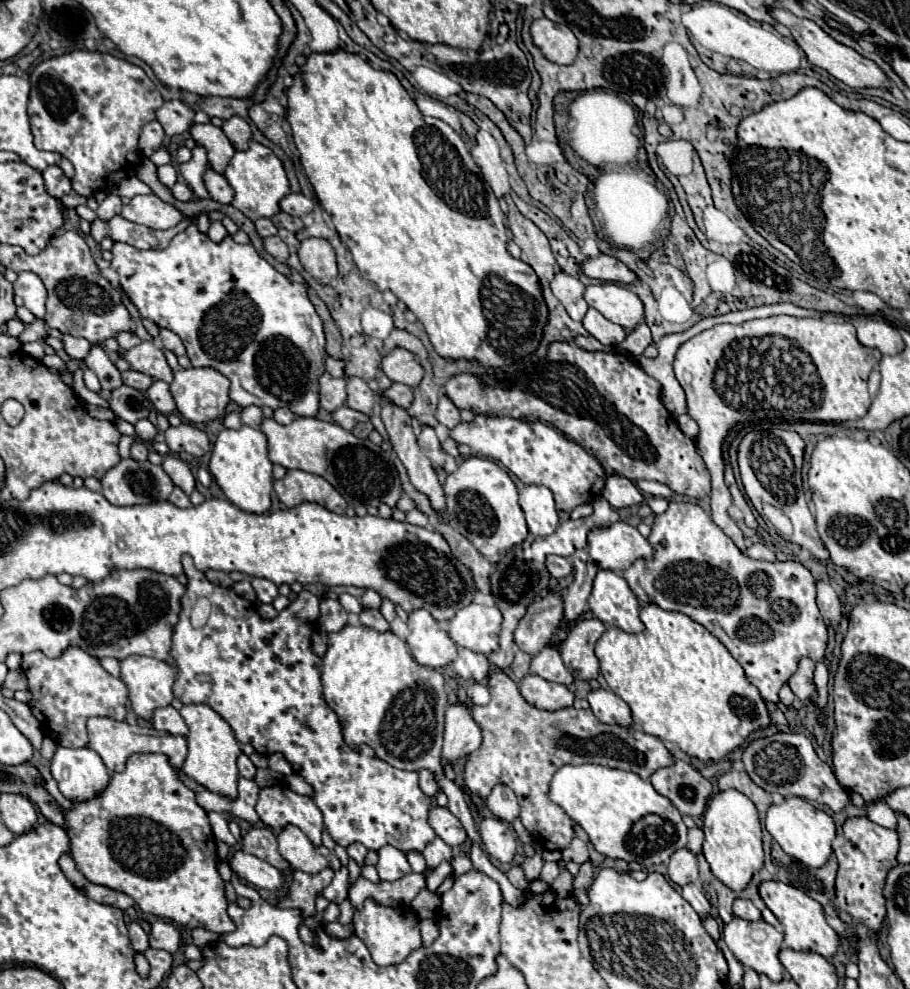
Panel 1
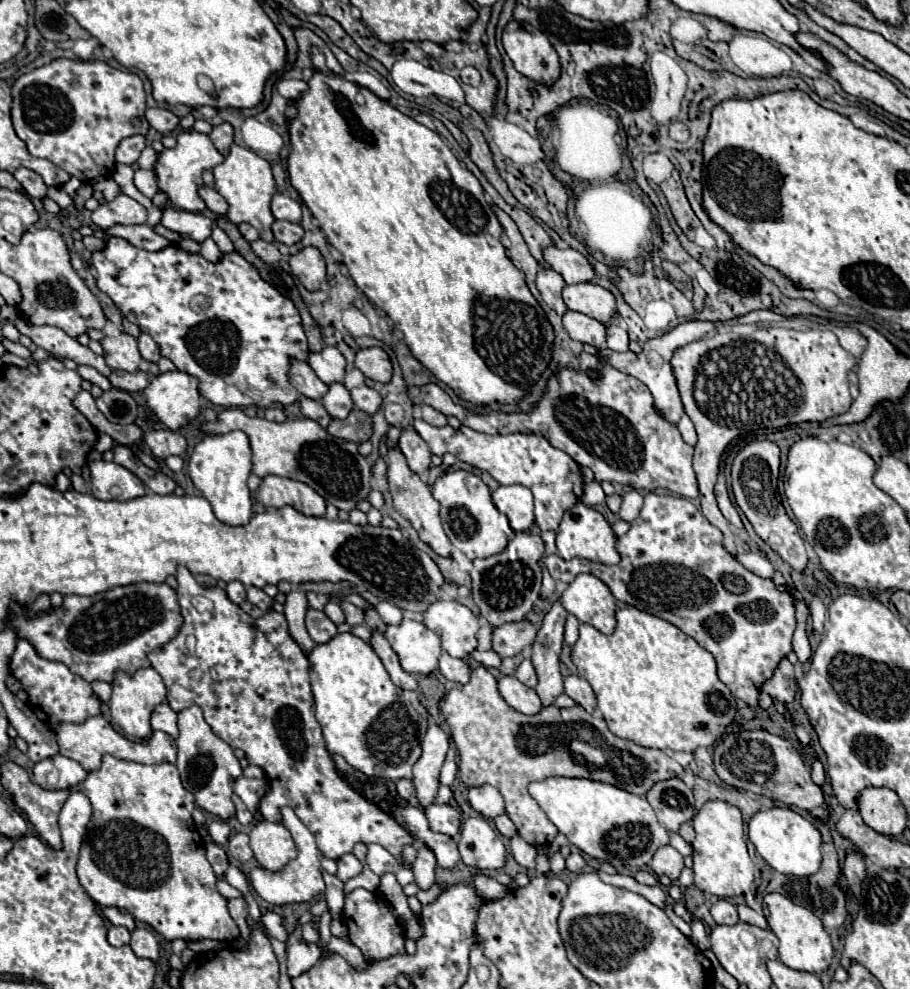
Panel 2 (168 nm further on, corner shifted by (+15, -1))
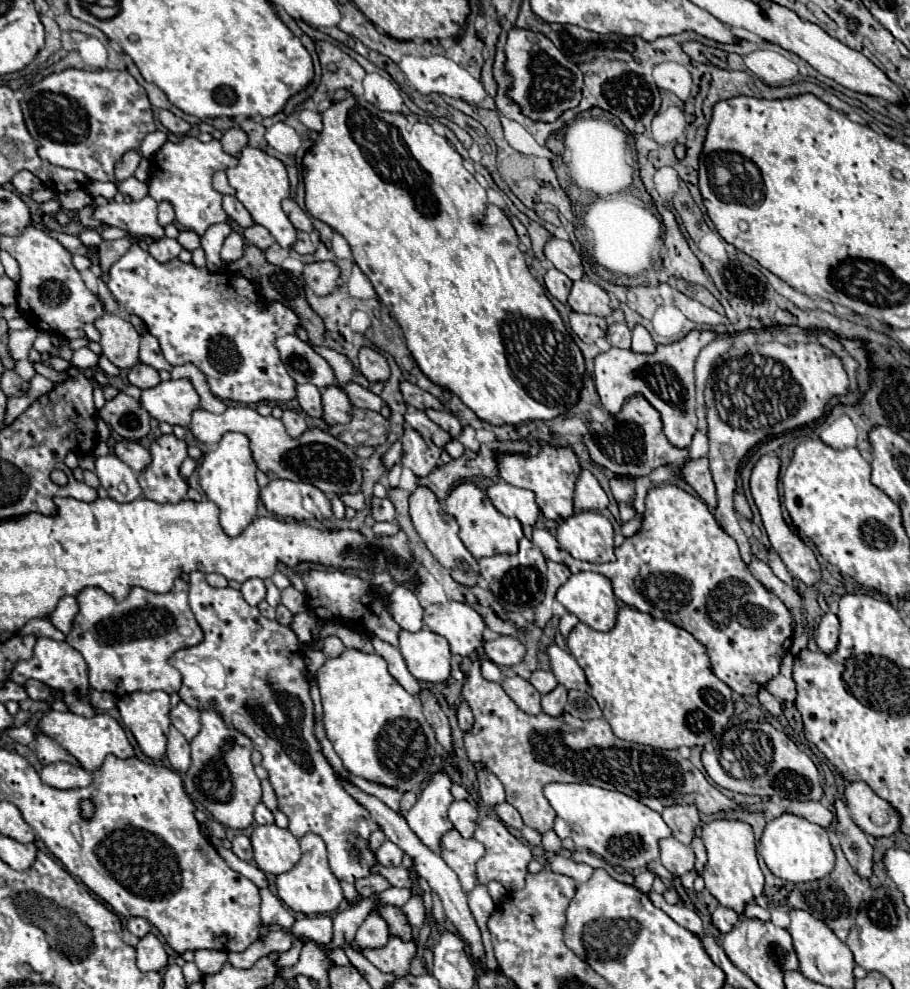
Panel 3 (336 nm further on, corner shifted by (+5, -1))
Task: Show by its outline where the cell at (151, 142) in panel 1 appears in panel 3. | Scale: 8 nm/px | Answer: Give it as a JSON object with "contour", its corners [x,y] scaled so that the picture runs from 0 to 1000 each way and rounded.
{"contour":[[[149,151],[138,153],[138,155],[134,157],[134,161],[130,163],[130,167],[127,167],[127,173],[125,173],[127,183],[134,183],[134,181],[145,179],[147,173],[149,173],[149,169],[152,169],[152,165],[154,165],[154,159],[156,159],[156,157],[154,157],[154,153],[149,153]]]}

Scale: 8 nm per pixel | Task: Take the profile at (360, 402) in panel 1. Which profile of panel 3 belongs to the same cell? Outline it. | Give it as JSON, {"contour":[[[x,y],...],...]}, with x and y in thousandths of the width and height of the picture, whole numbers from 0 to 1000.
{"contour":[[[363,391],[354,395],[354,410],[356,410],[356,426],[358,428],[385,428],[387,422],[387,407],[376,391]]]}

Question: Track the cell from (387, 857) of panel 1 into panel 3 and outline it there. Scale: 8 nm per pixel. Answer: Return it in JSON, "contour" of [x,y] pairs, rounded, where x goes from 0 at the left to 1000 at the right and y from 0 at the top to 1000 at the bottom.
{"contour":[[[422,850],[420,856],[413,860],[413,871],[420,873],[422,877],[437,877],[442,873],[442,858],[435,856],[431,850]]]}

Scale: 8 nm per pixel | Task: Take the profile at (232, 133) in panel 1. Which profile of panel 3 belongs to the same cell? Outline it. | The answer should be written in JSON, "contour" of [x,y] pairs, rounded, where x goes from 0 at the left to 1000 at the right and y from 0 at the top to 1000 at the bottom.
{"contour":[[[251,130],[251,132],[246,132],[242,145],[248,155],[253,155],[255,159],[264,159],[266,149],[273,147],[273,137],[266,130]]]}

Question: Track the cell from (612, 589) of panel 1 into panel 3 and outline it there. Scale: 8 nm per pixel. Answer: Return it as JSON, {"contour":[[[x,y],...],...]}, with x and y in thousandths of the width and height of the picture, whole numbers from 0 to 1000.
{"contour":[[[633,579],[615,596],[611,606],[640,630],[655,638],[673,638],[679,612],[670,587],[659,579]]]}

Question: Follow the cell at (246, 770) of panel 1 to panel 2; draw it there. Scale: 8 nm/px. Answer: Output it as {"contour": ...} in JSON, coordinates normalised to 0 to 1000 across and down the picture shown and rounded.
{"contour":[[[262,786],[257,792],[257,802],[268,810],[268,814],[279,822],[281,830],[288,830],[290,826],[284,822],[284,810],[295,800],[295,794],[290,788],[270,788]]]}

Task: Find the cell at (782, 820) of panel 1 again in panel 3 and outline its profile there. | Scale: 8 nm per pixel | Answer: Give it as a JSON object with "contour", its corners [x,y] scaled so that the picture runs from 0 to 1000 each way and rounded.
{"contour":[[[862,822],[857,826],[851,826],[842,832],[840,842],[835,846],[837,867],[844,875],[844,879],[868,893],[881,893],[881,891],[897,891],[908,887],[916,879],[916,860],[910,850],[910,842],[884,826]]]}

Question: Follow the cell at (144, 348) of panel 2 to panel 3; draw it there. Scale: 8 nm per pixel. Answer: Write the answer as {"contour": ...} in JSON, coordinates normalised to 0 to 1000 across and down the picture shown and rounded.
{"contour":[[[160,337],[158,341],[156,341],[156,349],[154,349],[154,365],[158,365],[158,367],[163,367],[165,371],[169,371],[169,373],[182,373],[182,375],[187,375],[189,373],[189,369],[180,363],[180,359],[178,359],[178,353],[176,353],[176,349],[174,349],[174,343],[169,341],[169,339],[165,339],[165,337]]]}

